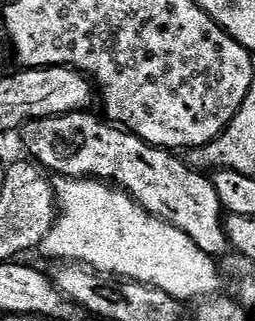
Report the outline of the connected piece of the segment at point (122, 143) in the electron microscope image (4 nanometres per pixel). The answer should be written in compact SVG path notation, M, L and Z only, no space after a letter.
M79 111L66 113L62 117L45 117L39 121L30 121L20 130L22 141L31 153L27 154L51 174L62 177L98 178L99 181L113 183L134 197L136 203L142 205L152 216L167 221L168 224L174 224L184 231L196 246L210 257L222 259L226 252L231 252L232 246L226 233L220 195L216 195L216 187L209 176L205 177L204 174L189 169L178 158L181 156L177 152L150 145L135 133L128 133L113 123L107 123L101 116L93 117L92 114L90 111Z

